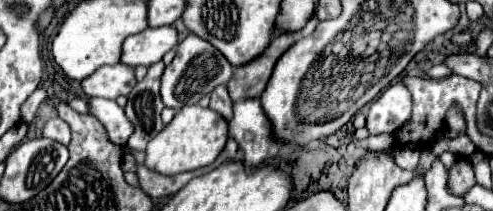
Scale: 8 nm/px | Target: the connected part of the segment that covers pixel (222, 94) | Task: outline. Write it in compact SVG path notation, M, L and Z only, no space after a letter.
M219 85L213 93L211 93L211 109L215 109L219 115L223 115L227 121L233 117L233 101L227 93L227 85Z

